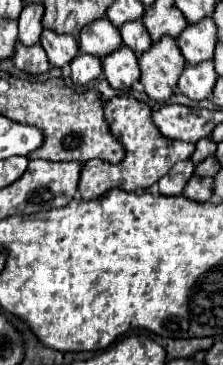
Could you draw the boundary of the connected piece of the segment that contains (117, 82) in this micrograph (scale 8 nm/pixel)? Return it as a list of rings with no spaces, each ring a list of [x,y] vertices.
[[[120,46],[112,54],[108,54],[102,60],[102,68],[108,84],[116,90],[128,90],[140,78],[136,54],[128,46]]]

